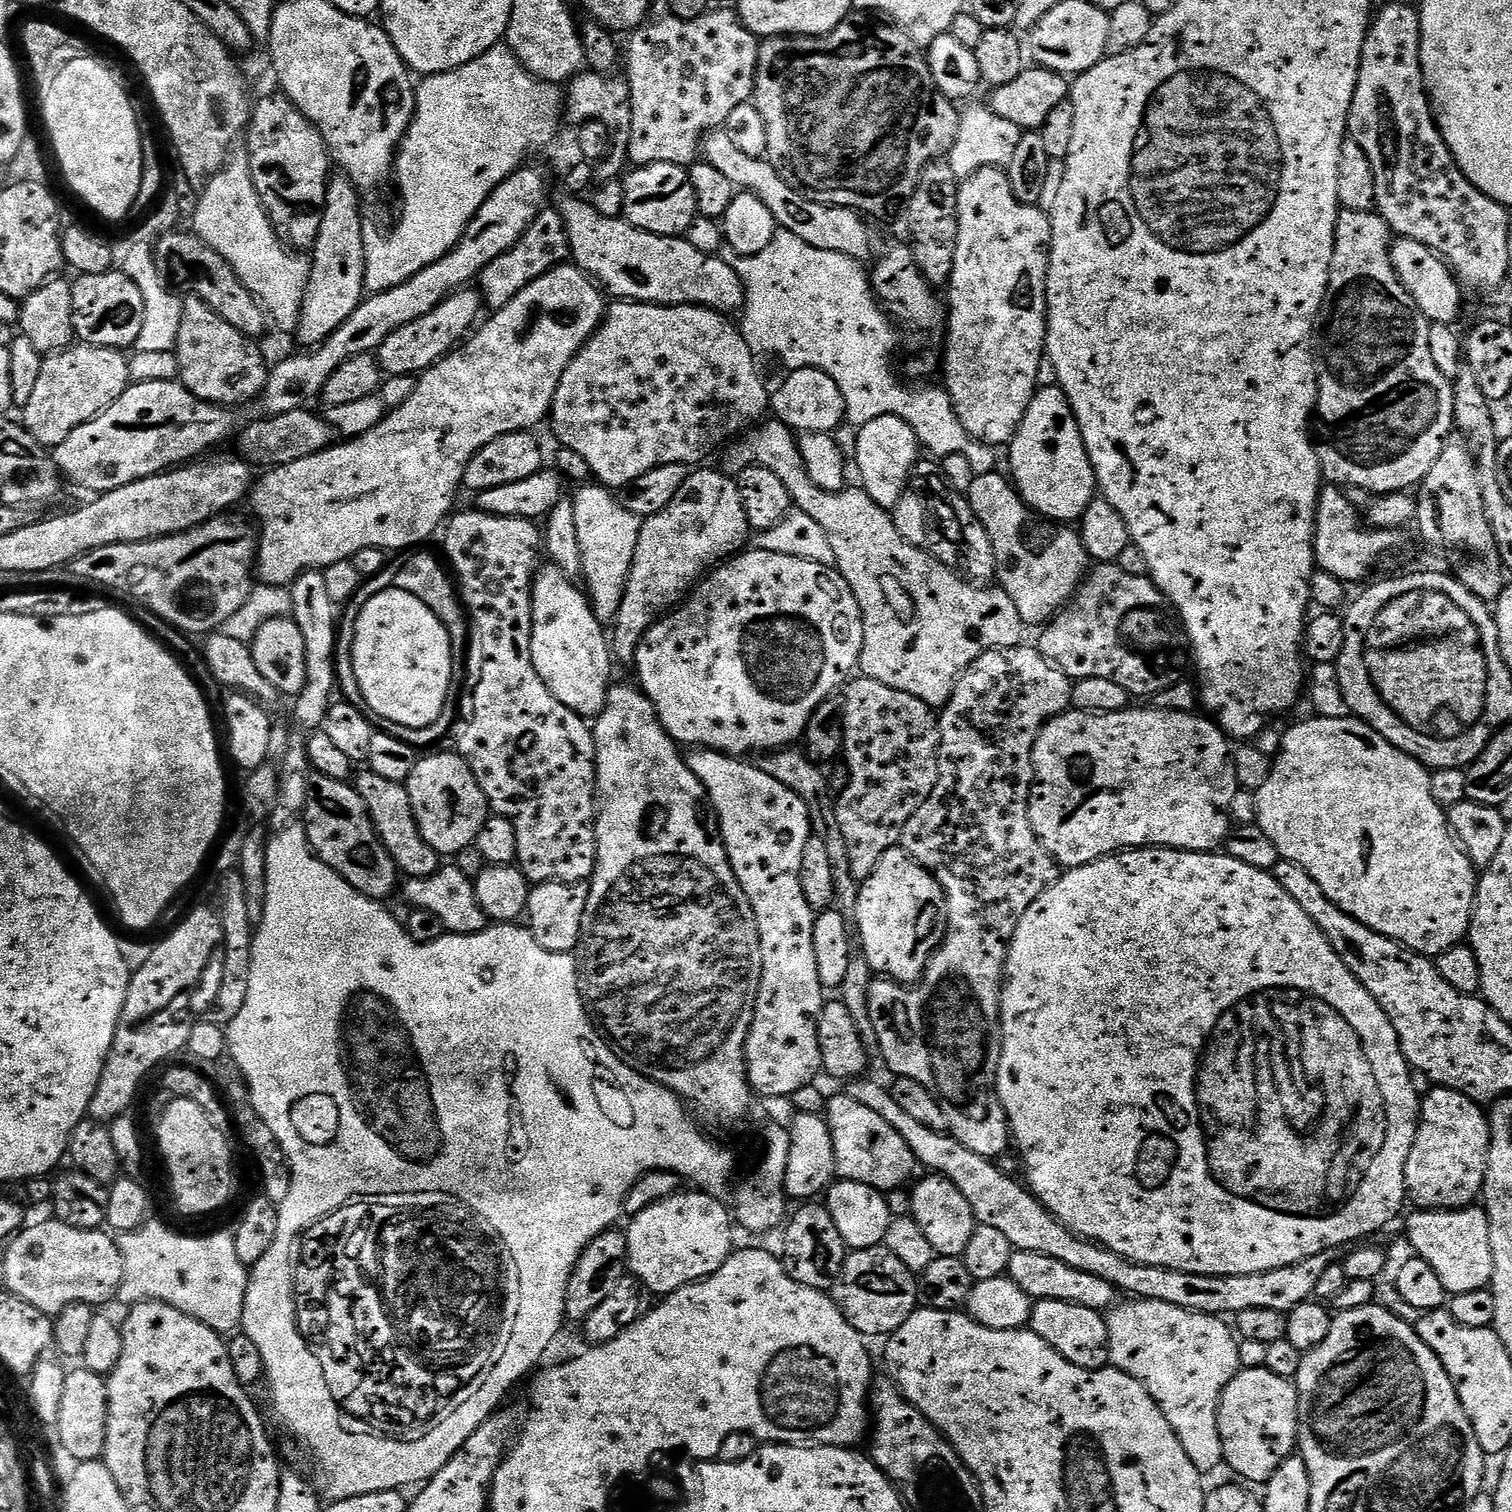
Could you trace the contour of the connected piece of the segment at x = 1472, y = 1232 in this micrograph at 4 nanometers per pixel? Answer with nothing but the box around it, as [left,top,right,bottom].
[1408,1206,1494,1296]

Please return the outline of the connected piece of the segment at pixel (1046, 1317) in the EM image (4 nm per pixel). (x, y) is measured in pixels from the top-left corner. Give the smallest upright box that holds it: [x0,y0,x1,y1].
[1027,1300,1109,1370]

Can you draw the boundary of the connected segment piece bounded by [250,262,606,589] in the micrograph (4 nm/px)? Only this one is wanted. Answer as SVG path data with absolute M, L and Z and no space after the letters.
M565 262L558 268L551 268L549 272L542 274L542 278L530 282L530 286L526 286L526 290L522 290L522 294L518 294L513 300L506 302L504 308L495 309L491 313L492 317L488 321L485 319L459 347L449 352L432 367L427 368L417 379L414 394L410 394L410 399L407 402L402 402L402 406L391 409L385 415L384 420L378 422L378 426L374 426L374 430L361 436L345 439L343 442L333 443L332 447L322 450L318 454L310 454L310 458L298 458L289 464L277 464L269 467L265 471L268 473L261 480L259 477L253 483L250 493L252 508L260 515L258 555L254 571L259 583L271 589L288 588L302 573L313 570L331 570L351 561L352 556L358 554L358 550L412 548L415 544L430 539L436 531L437 535L453 511L452 503L456 500L456 491L461 491L464 471L470 458L474 458L474 454L478 454L478 450L482 450L487 444L494 442L494 438L505 436L511 432L526 432L535 429L535 424L540 424L543 420L545 423L546 417L552 410L552 399L556 393L558 382L562 382L562 374L568 369L576 353L584 347L585 342L604 322L606 311L604 300L606 301L606 296L600 285L575 264Z

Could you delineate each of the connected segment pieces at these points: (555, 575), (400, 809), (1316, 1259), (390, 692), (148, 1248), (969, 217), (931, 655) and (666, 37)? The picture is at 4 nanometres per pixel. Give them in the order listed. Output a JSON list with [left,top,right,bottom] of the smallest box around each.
[[532,562,614,718],[354,770,442,880],[846,1078,1337,1318],[354,586,454,728],[115,1222,249,1334],[943,167,1052,446],[723,419,1026,710],[567,11,761,177]]

